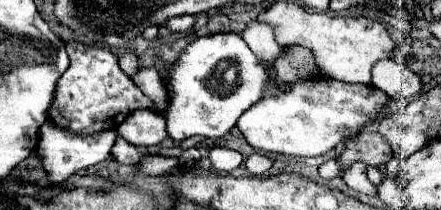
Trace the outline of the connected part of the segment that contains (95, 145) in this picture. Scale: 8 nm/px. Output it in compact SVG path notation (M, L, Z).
M44 123L40 129L38 129L38 145L36 145L36 153L40 155L42 159L42 167L48 175L48 183L52 185L60 185L64 183L72 173L80 171L80 169L86 169L90 165L96 165L104 159L108 159L110 155L110 149L116 141L116 131L100 131L100 133L94 133L94 135L76 135L76 133L68 133L64 129L58 129L56 125L52 123Z

